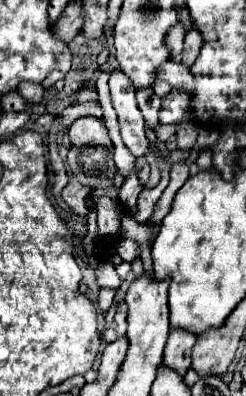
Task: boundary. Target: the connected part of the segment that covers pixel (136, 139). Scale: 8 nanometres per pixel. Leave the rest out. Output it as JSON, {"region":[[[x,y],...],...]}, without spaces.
{"region":[[[113,71],[109,79],[111,87],[111,99],[113,107],[119,115],[121,135],[125,147],[135,157],[147,157],[149,155],[149,139],[145,137],[145,119],[137,107],[135,101],[135,89],[131,85],[131,79],[123,75],[123,71]]]}

